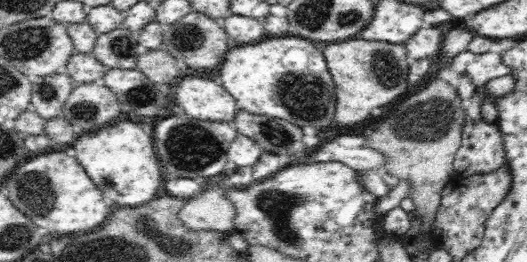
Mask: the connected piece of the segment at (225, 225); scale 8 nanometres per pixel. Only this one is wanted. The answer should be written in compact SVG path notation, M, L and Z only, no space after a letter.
M205 189L201 194L185 199L179 219L193 231L235 232L235 207L225 197L225 191Z

